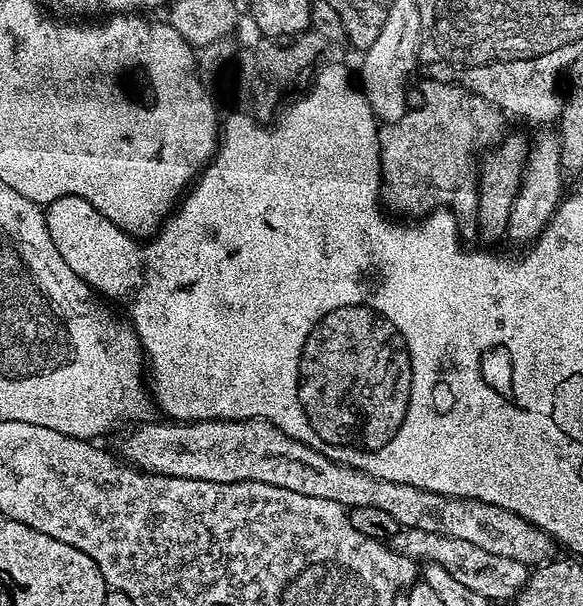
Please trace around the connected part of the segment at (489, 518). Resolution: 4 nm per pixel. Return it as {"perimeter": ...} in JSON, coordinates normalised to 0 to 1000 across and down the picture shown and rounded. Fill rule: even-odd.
{"perimeter":[[[419,690],[415,696],[312,696],[288,700],[274,693],[259,703],[235,700],[208,729],[204,749],[216,764],[226,766],[250,782],[278,782],[321,792],[362,792],[364,795],[443,795],[465,799],[472,805],[492,805],[492,812],[520,812],[520,818],[547,818],[547,825],[575,825],[583,835],[604,838],[652,838],[679,861],[698,873],[726,873],[727,878],[756,880],[813,896],[844,916],[866,917],[875,924],[894,926],[906,937],[919,937],[950,919],[952,896],[923,868],[913,868],[883,845],[864,842],[842,832],[816,828],[806,822],[768,822],[746,812],[712,805],[705,799],[678,799],[636,785],[621,776],[600,769],[585,769],[575,759],[540,746],[527,733],[492,719],[468,696],[453,696],[449,690]]]}

